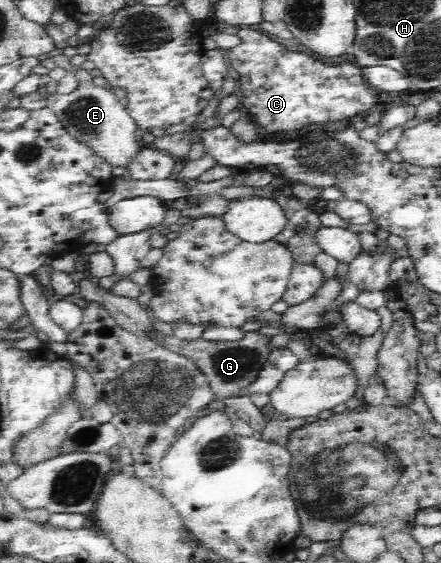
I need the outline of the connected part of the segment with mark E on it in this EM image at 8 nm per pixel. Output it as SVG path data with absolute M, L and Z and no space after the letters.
M77 68L75 71L78 85L76 90L68 94L49 94L44 87L40 87L39 92L47 100L49 107L63 127L75 135L77 140L90 146L92 150L98 152L99 156L107 160L112 166L127 168L129 160L142 149L142 143L135 138L135 131L138 129L133 117L129 114L119 97L111 92L107 87L95 85L89 71Z

